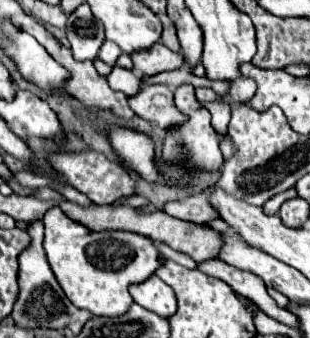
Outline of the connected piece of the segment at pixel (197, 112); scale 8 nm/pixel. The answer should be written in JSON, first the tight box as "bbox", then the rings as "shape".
{"bbox":[163,85,223,173],"shape":[[[181,85],[175,91],[175,103],[177,107],[187,113],[187,123],[183,123],[179,129],[171,129],[165,133],[163,141],[163,159],[173,161],[189,169],[191,173],[197,173],[199,167],[207,171],[215,171],[223,165],[223,155],[217,141],[217,131],[211,127],[211,115],[207,109],[201,107],[201,103],[195,99],[195,87],[193,85]]]}

